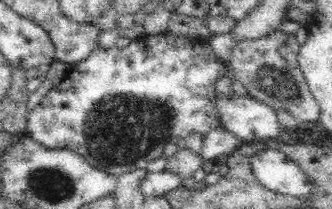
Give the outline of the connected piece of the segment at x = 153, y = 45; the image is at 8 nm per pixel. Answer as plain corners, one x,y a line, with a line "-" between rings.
165,31
157,35
148,34
139,39
132,39
123,48
119,48
117,45
106,50
98,47
83,61
70,65
66,78
58,85
52,87
45,97
41,99
41,103
36,105
33,110
28,111
28,126
25,134
31,136
33,140
41,142
47,148
69,148
69,150
73,150
81,155
89,165
114,176
120,176
122,173
127,173
134,169
143,169
153,159
166,157
167,153
173,148
175,138
176,141
180,138
186,139
194,131
204,136
210,129
221,126
215,111
217,94
215,93
214,85
217,79
225,76
225,73
226,65
217,59
206,38
190,38

